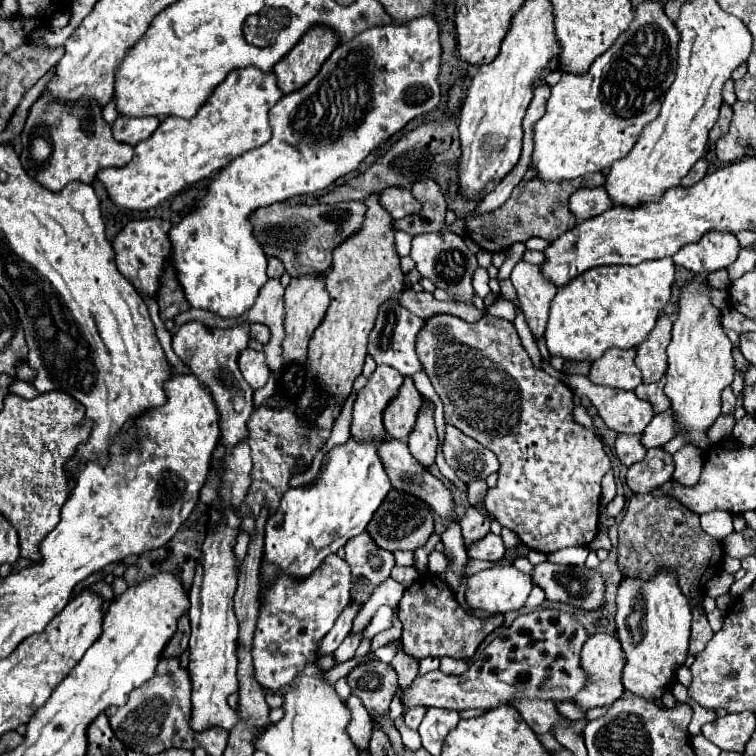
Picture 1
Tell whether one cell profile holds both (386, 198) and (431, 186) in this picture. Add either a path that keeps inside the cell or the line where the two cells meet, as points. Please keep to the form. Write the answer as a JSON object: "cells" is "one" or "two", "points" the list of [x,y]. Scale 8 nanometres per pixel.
{"cells":"two","points":[[394,220],[417,213],[417,209],[420,208],[420,204],[416,202],[415,198],[412,198],[410,187]]}

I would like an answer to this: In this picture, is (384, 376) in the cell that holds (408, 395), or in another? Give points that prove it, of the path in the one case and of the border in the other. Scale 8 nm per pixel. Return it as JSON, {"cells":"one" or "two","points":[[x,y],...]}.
{"cells":"two","points":[[387,437],[383,423],[383,413],[386,411],[389,403],[392,403],[397,398],[399,389],[404,381],[404,376]]}

